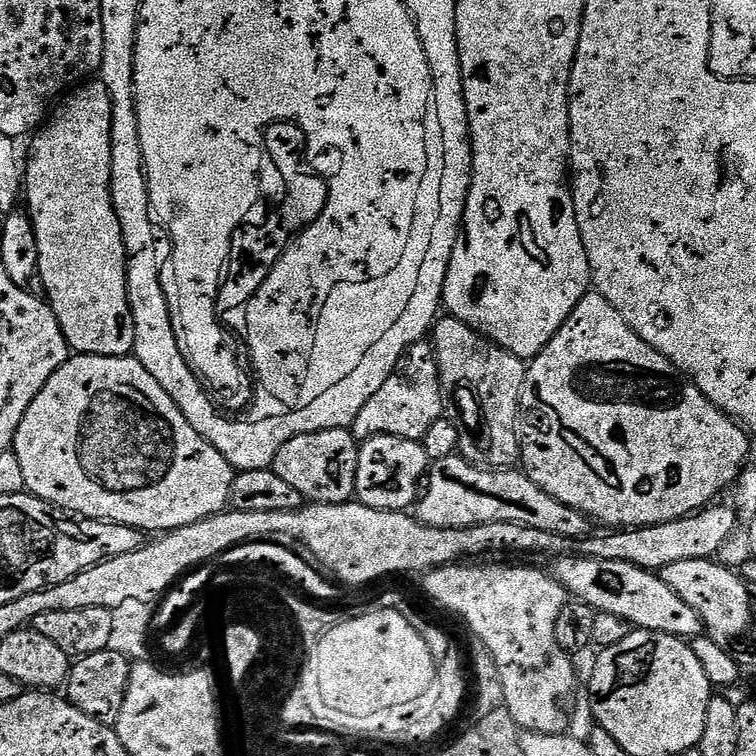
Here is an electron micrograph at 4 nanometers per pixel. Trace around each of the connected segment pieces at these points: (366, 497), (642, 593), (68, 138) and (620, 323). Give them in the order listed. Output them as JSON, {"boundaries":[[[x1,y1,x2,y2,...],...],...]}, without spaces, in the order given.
{"boundaries":[[[372,436,360,444,355,499,374,510,408,512,417,503,418,489,429,467,430,461,421,441,397,436]],[[579,554,555,557,554,563,551,575,568,591,569,597,588,604,596,612,617,615,633,629,645,632,665,632,681,638,697,637,704,632,704,623,698,614,694,614,655,572,647,572,628,562,606,562]],[[103,82,92,83,81,83,75,91,68,94,73,94,73,96,65,95,63,97,63,100,65,99,64,105,57,112,55,109,47,123,35,133,34,139,36,141,32,144,32,153,28,156,28,164,26,160,26,167,23,169,22,192,26,197,26,202,28,198,26,211,32,217,32,225,38,238,38,262,40,263,38,280,39,283,44,283,45,293,43,292,43,295,46,297,46,303,54,310,54,314,62,326,62,334,66,338,69,349,73,353,86,356,126,356,134,349,134,318,130,314,130,302,128,301,128,291,126,290,128,251,124,245,124,235,122,234,122,226,118,222,118,214,112,205,112,183,110,182,110,174,112,173,112,143,110,142,110,134,112,133,112,99]],[[589,290,588,293,578,302,578,306,574,306,574,310,570,314,570,318,566,318,566,322,554,334,554,338,547,346,536,355,527,365,524,381,522,382,522,390,520,391,520,415,518,417,518,435,520,438,520,460,522,461,523,471,527,472,531,480,538,486,542,486,542,490,546,490,546,494,550,494,554,498,558,498,558,502,562,502,566,506,570,506,574,510,578,510,585,517,593,516,596,520,601,520,607,527,612,530,623,530,625,528,645,528,651,524,665,524,671,520,677,520,683,516,690,516,694,512,700,511,701,508,711,505,712,500,719,494,723,488,728,488,735,482,736,476,741,475,742,469,745,467,744,459,748,456,748,436,741,425,737,424,731,416,727,416,722,410,718,410,718,406,714,406,714,402,710,402,706,398,706,394,702,394,702,390,698,390,698,386,692,383,687,376,677,372,676,367,662,355,658,350,654,350,654,346,650,346,632,329,632,327,624,321,622,314,618,314,618,310,614,310,614,306,610,306,610,302,606,302,606,298,595,290]]]}

